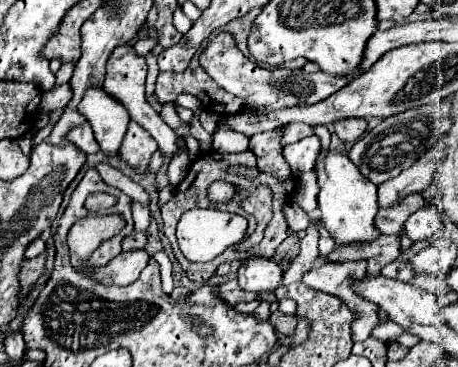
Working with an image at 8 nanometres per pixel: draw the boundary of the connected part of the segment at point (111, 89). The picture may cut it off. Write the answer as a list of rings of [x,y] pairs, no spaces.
[[[121,45],[117,47],[111,57],[109,57],[109,63],[107,63],[107,75],[105,75],[105,81],[103,81],[103,91],[107,95],[111,95],[113,99],[117,99],[131,115],[133,121],[137,121],[141,127],[145,127],[153,137],[155,141],[159,143],[159,149],[163,155],[167,157],[173,157],[175,149],[177,149],[177,135],[175,131],[161,119],[161,115],[151,107],[151,103],[145,99],[145,77],[147,77],[147,63],[145,63],[145,57],[139,57],[135,55],[133,47],[131,45]]]

